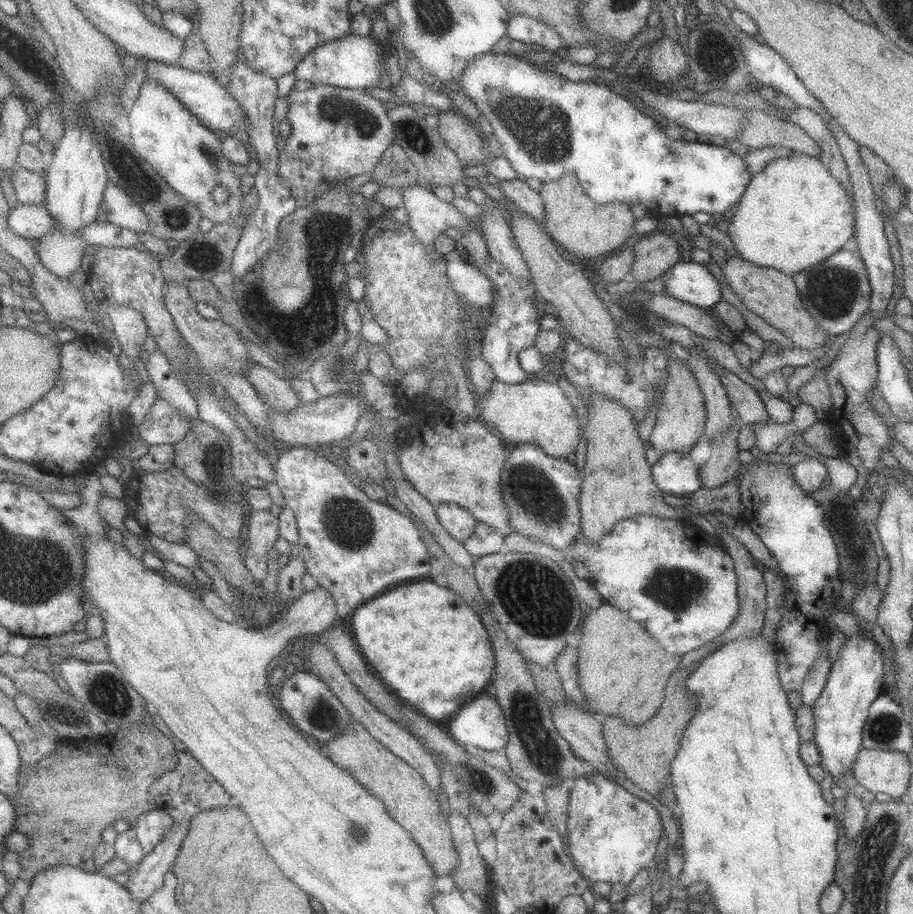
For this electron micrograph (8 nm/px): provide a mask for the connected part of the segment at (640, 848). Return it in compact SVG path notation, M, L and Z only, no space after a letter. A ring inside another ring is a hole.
M600 774L582 776L574 786L571 789L571 845L568 849L591 884L627 885L642 868L652 868L656 863L656 846L664 830L656 807Z

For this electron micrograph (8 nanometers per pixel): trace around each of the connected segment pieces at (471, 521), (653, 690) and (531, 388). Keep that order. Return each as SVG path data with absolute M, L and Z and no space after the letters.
M446 502L437 509L442 524L454 538L465 543L474 536L480 521L468 508L464 508L460 504Z
M606 602L592 609L583 628L586 634L577 647L578 686L587 700L587 706L604 717L619 716L631 726L648 722L664 702L664 682L671 678L682 655L666 654L638 621Z
M533 376L518 384L496 379L491 391L478 401L481 419L500 433L510 444L534 443L542 445L553 457L567 457L578 450L578 414L568 400L566 390L558 383Z

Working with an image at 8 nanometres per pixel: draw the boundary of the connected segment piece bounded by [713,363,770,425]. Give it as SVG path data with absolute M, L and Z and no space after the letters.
M714 363L713 370L717 372L724 385L731 405L736 409L737 418L740 421L745 425L770 422L770 415L766 413L766 405L754 387L742 381L720 363Z

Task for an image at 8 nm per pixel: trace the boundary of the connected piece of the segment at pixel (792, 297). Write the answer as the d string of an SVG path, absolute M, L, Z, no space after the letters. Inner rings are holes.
M729 253L721 266L729 288L738 295L740 302L785 335L794 347L812 352L835 340L835 336L822 331L810 317L810 313L804 309L795 280L789 275L769 267L760 267L734 253Z

